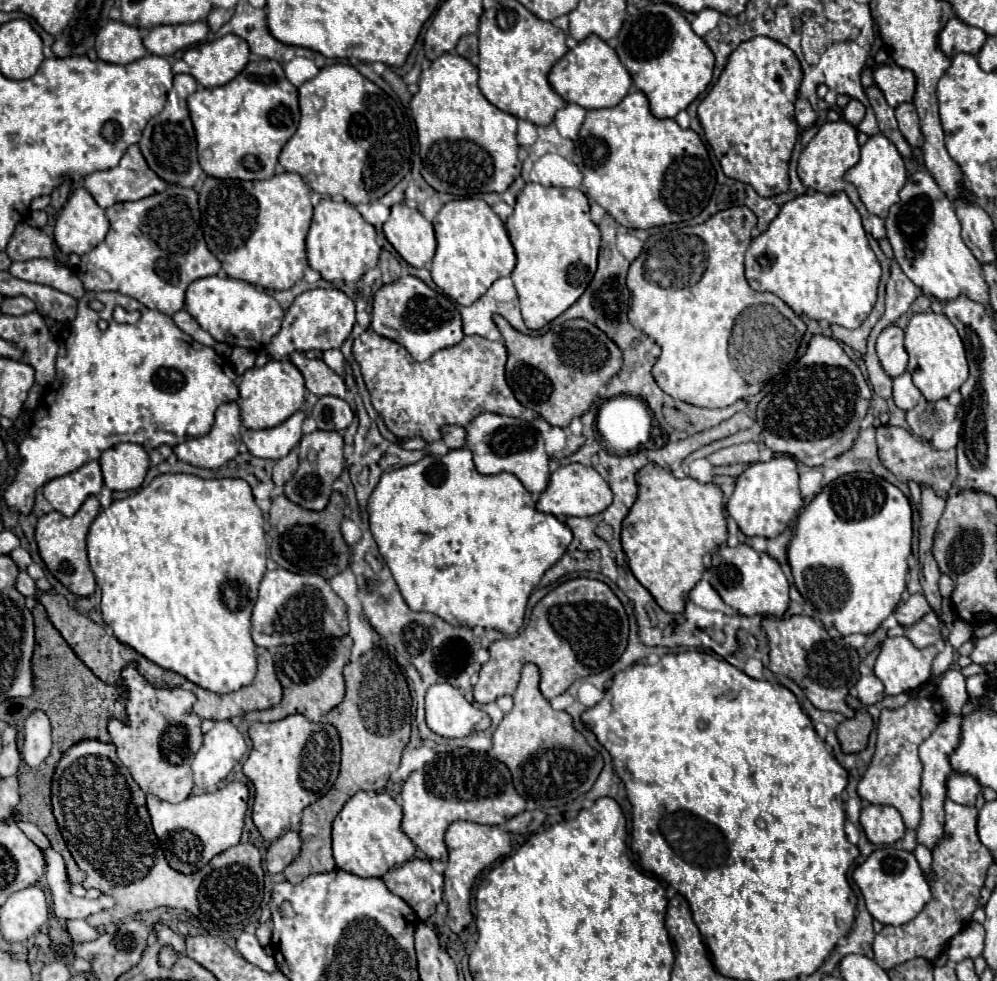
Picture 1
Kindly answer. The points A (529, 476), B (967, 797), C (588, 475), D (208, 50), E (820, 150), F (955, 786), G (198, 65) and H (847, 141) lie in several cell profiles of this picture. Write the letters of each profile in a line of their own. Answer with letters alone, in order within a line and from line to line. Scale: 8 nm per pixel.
A
B F
C
D G
E H

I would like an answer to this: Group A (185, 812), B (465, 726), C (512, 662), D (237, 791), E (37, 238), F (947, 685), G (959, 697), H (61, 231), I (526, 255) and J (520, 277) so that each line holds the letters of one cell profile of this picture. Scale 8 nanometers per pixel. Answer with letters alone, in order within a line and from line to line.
A D
B
C
E
F G
H
I J

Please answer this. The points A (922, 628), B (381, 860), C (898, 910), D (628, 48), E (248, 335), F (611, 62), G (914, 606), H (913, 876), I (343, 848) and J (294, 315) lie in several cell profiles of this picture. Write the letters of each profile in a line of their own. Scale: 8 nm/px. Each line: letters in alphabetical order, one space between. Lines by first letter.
A
B I
C H
D
E
F
G
J

